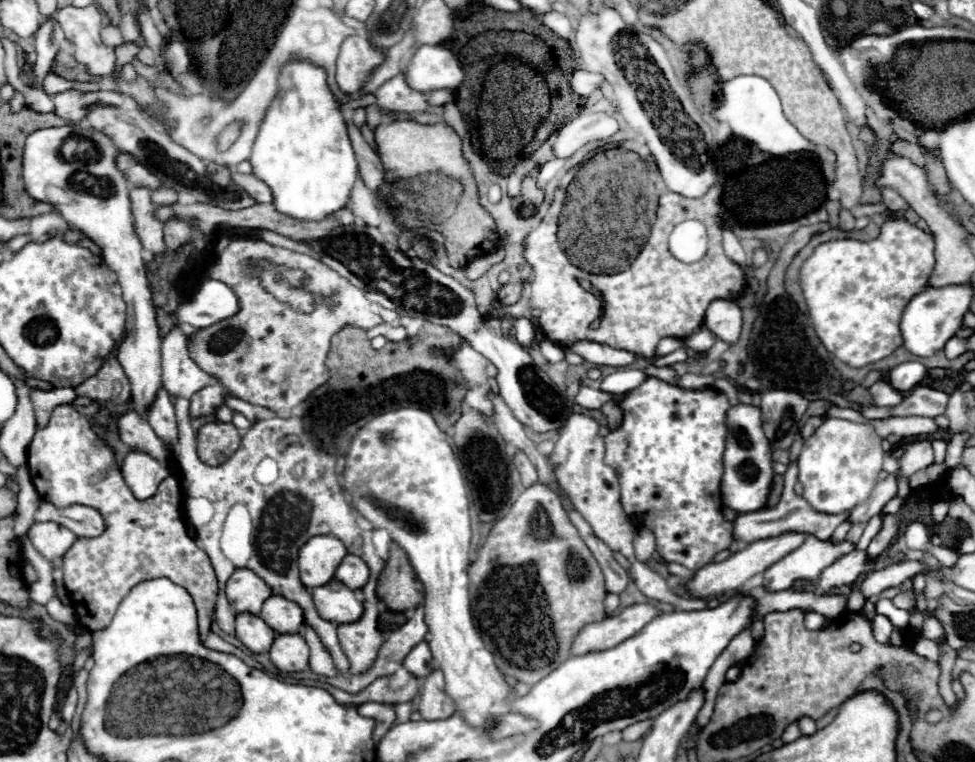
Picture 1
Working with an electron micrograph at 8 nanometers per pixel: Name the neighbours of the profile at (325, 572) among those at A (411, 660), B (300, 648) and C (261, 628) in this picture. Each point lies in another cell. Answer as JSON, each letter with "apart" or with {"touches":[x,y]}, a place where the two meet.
{"A":"apart","B":"apart","C":"apart"}

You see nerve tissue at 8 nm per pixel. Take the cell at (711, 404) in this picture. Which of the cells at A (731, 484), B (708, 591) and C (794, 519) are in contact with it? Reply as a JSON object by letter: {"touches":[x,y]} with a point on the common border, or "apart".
{"A":{"touches":[723,456]},"B":{"touches":[704,565]},"C":{"touches":[731,531]}}

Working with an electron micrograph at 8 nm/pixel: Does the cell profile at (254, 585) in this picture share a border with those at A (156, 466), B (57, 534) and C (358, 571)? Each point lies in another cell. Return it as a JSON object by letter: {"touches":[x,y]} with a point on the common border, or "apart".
{"A":"apart","B":"apart","C":"apart"}

